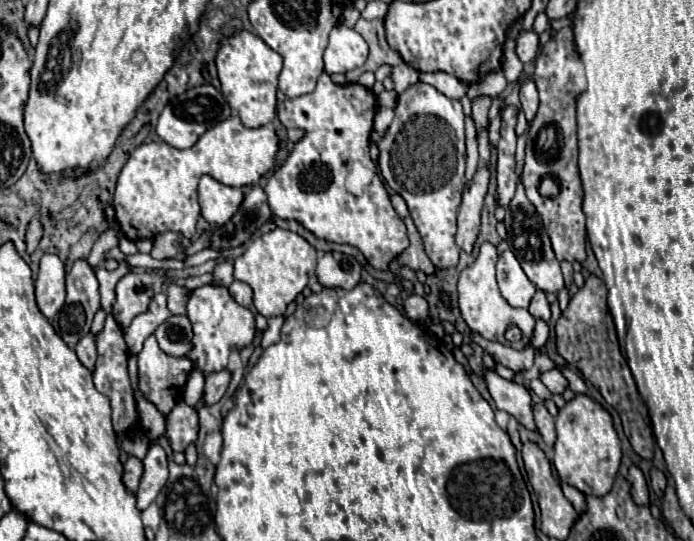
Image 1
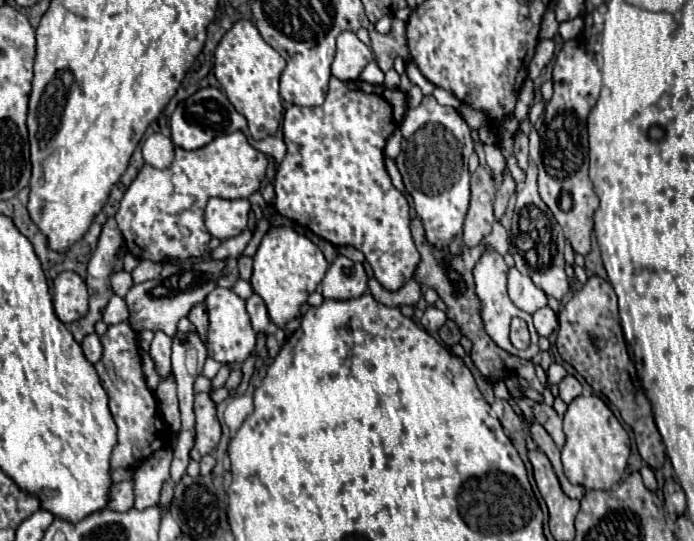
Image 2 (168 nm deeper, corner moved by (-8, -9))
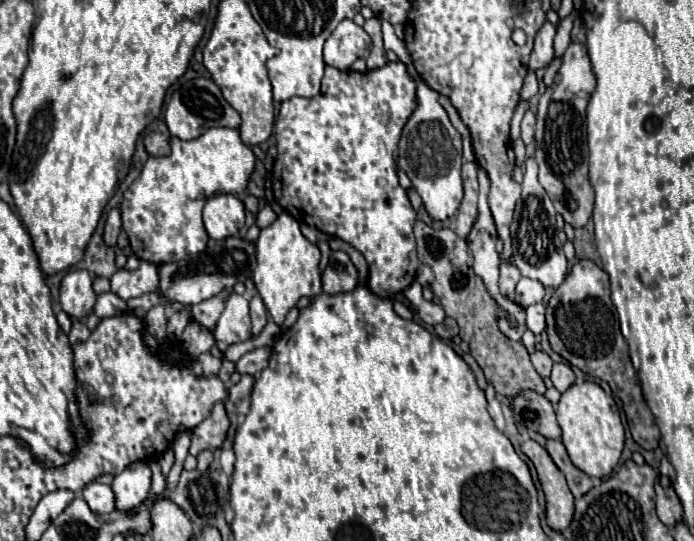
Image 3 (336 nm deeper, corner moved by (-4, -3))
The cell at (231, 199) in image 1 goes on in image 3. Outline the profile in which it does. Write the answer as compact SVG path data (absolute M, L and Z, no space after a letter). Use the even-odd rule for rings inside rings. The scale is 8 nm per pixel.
M218 194L206 200L204 226L210 238L224 240L238 236L244 228L244 204L234 194Z

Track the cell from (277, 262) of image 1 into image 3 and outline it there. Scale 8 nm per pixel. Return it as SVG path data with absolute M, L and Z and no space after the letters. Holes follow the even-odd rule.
M286 212L278 214L276 220L260 230L256 240L256 268L254 268L254 284L258 294L262 296L272 320L282 326L286 314L292 306L298 304L302 296L316 296L323 292L320 288L320 250L312 244L302 232L300 224Z

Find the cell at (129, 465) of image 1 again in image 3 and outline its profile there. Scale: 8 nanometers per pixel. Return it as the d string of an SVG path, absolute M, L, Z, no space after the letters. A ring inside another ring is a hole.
M100 482L88 484L84 488L84 498L96 514L108 514L116 508L116 496L110 484L100 484Z

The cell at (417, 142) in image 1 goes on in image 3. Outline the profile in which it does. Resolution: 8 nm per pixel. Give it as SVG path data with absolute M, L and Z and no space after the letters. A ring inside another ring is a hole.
M422 80L416 88L416 108L402 128L396 152L398 166L408 174L412 188L420 194L422 204L432 222L452 218L462 202L462 136L452 126L446 110L438 102L438 92L428 88Z

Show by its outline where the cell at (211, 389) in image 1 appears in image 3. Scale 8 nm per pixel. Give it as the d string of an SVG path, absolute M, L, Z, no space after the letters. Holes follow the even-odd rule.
M258 348L258 350L252 350L248 354L244 354L238 362L236 362L236 372L238 374L260 374L262 368L266 366L266 360L268 360L268 348Z

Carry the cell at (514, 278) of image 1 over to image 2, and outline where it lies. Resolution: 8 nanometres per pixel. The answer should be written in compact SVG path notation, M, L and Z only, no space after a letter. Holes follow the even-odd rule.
M510 268L508 276L508 294L510 300L524 312L534 314L538 308L546 306L546 294L534 286L534 282L520 274L516 268Z

